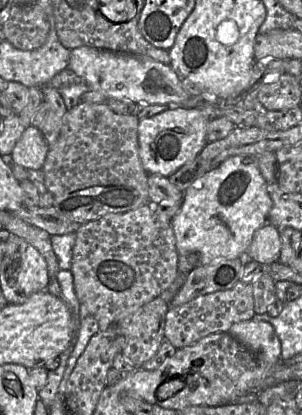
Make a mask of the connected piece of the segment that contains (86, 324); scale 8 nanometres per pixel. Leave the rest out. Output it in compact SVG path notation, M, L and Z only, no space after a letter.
M81 304L80 306L80 326L78 329L78 334L76 340L74 342L73 351L69 357L67 362L67 367L64 372L62 381L59 385L58 393L59 395L63 395L66 391L67 381L73 372L79 357L85 351L91 337L100 331L99 324L94 316L92 316L85 304Z

